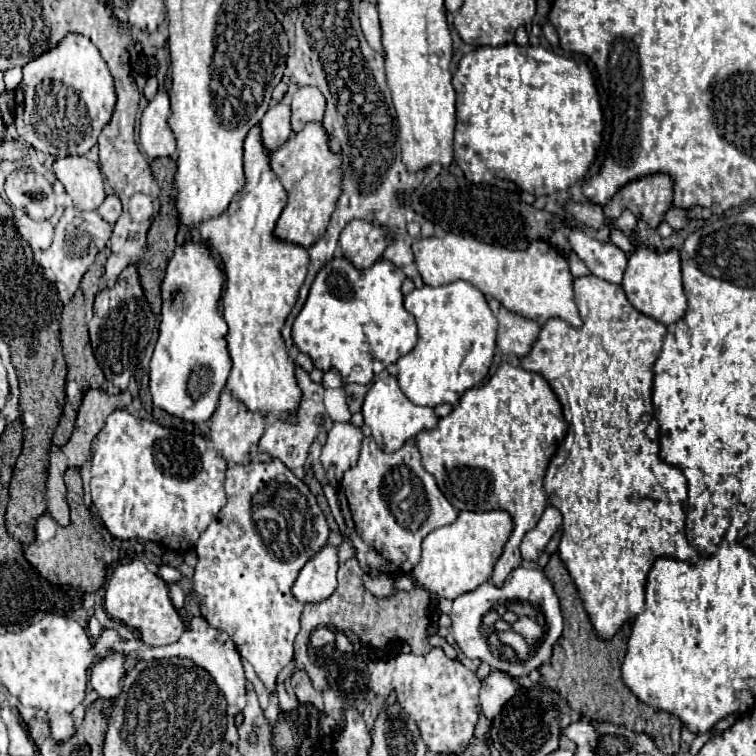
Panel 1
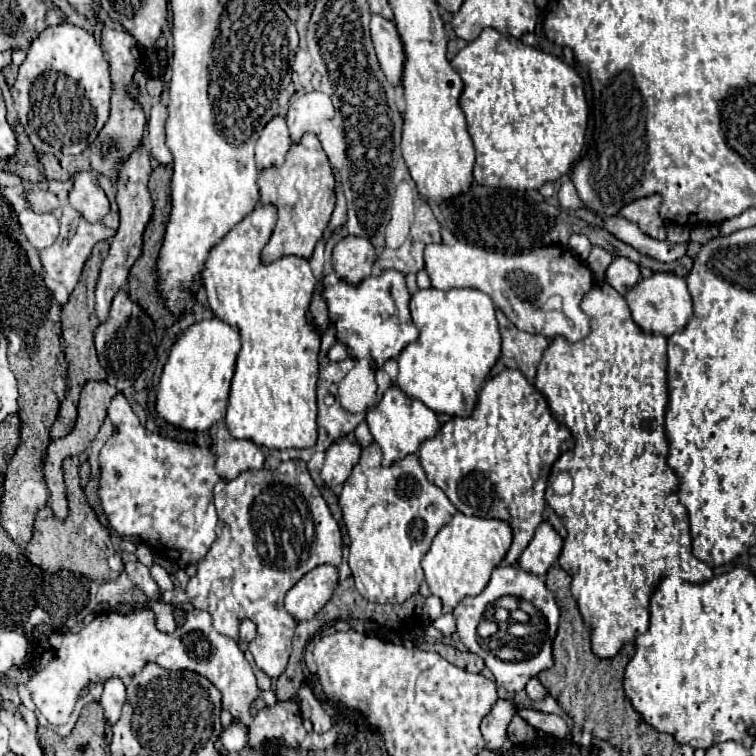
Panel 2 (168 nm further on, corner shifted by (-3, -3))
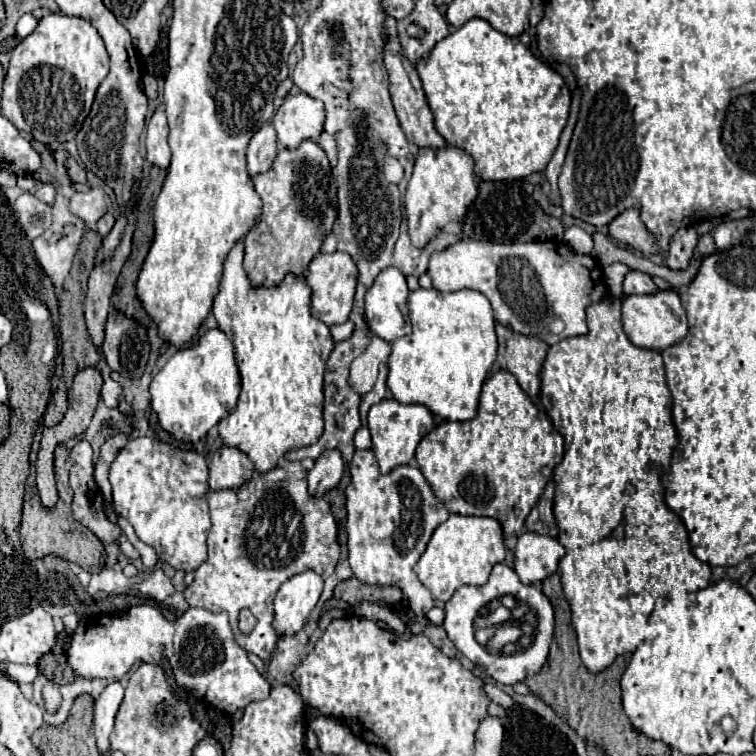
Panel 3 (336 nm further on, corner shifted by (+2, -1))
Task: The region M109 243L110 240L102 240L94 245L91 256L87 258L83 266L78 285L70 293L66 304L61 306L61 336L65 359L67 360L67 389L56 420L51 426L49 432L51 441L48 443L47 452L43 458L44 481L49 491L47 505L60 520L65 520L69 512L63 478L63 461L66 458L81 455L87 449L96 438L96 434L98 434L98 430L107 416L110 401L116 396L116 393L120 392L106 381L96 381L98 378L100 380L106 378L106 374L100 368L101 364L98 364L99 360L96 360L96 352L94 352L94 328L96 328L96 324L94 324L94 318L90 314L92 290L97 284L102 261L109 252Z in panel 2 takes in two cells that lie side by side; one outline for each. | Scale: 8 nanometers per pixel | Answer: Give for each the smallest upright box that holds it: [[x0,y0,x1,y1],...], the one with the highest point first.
[[49,240,110,440],[43,380,120,520]]

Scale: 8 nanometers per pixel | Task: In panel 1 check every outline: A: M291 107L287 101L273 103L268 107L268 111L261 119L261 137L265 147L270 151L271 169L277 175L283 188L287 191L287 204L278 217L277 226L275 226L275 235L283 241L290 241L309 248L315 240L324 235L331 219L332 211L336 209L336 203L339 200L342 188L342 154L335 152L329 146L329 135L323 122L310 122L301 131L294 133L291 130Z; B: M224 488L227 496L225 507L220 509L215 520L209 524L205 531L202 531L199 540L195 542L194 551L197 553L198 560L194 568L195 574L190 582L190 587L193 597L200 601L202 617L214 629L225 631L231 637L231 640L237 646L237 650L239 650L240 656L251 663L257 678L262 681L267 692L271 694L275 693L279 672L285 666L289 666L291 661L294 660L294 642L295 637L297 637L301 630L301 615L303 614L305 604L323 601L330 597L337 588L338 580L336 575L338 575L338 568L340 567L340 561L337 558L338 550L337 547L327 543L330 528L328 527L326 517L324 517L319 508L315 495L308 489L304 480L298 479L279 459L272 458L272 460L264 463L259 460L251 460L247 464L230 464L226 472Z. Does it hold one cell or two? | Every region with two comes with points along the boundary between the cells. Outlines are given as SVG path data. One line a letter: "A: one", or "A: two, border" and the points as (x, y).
A: two, border (292, 132), (281, 146), (270, 152)
B: two, border (327, 543), (303, 565), (292, 584), (291, 593), (304, 604)

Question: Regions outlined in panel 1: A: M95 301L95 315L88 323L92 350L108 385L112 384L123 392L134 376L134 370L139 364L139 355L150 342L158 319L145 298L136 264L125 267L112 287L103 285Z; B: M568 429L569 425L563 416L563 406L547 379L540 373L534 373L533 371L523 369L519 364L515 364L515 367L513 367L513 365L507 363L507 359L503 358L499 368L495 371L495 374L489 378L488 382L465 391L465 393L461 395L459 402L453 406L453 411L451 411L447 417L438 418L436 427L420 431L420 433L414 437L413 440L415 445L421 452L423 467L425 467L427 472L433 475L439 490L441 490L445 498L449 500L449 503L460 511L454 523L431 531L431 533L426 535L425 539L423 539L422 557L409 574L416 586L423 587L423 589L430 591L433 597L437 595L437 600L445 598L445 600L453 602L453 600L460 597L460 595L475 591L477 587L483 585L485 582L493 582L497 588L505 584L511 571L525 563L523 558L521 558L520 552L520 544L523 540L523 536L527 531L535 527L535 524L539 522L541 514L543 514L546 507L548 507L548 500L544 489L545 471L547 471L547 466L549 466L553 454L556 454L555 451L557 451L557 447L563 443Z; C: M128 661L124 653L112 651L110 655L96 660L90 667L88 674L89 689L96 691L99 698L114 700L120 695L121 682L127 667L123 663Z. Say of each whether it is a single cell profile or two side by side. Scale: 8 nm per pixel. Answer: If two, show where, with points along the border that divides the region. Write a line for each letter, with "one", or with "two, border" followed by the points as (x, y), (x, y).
A: one
B: two, border (460, 512), (463, 509), (502, 509), (512, 519), (511, 534), (496, 560), (490, 581)
C: one

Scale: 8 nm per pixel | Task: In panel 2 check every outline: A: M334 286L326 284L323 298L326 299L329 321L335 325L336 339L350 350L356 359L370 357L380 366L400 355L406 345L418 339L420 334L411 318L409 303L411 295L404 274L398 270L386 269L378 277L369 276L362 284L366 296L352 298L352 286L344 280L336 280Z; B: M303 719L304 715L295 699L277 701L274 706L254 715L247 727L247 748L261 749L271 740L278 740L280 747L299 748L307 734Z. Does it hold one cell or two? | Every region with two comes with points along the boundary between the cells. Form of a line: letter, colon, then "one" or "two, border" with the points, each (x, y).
A: one
B: one

